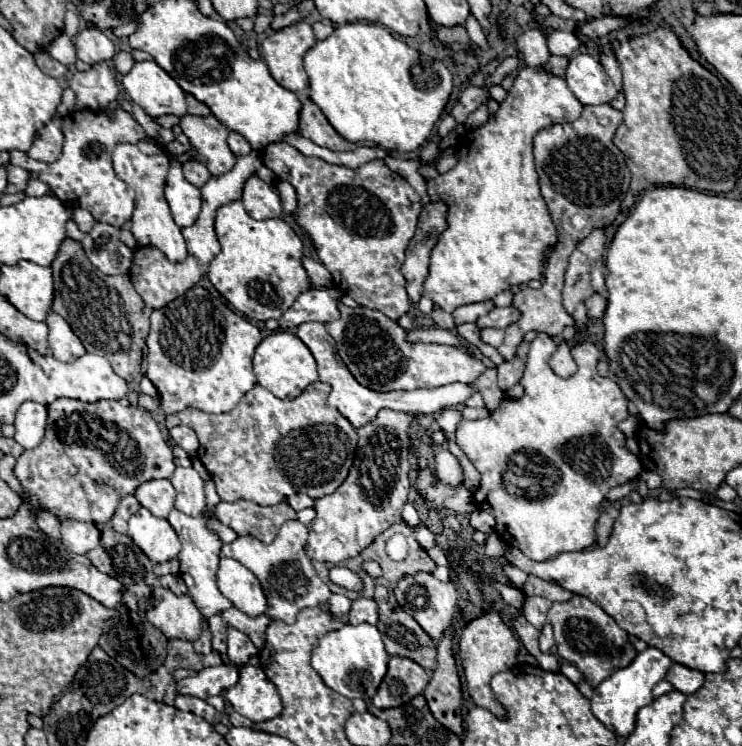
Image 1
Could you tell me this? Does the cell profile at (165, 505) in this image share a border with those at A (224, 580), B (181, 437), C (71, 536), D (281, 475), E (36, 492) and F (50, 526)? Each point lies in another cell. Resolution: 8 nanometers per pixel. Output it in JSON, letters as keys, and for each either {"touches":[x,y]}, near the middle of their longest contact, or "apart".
{"A":"apart","B":"apart","C":"apart","D":"apart","E":{"touches":[151,480]},"F":"apart"}

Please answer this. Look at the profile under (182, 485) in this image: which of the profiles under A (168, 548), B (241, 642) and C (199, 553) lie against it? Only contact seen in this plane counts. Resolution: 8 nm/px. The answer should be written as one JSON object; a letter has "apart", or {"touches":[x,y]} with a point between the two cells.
{"A":"apart","B":"apart","C":{"touches":[186,513]}}

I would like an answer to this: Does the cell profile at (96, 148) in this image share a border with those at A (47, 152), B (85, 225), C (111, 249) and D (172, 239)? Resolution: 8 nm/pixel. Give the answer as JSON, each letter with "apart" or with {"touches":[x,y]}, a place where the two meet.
{"A":{"touches":[59,148]},"B":{"touches":[86,210]},"C":{"touches":[108,224]},"D":{"touches":[123,180]}}

